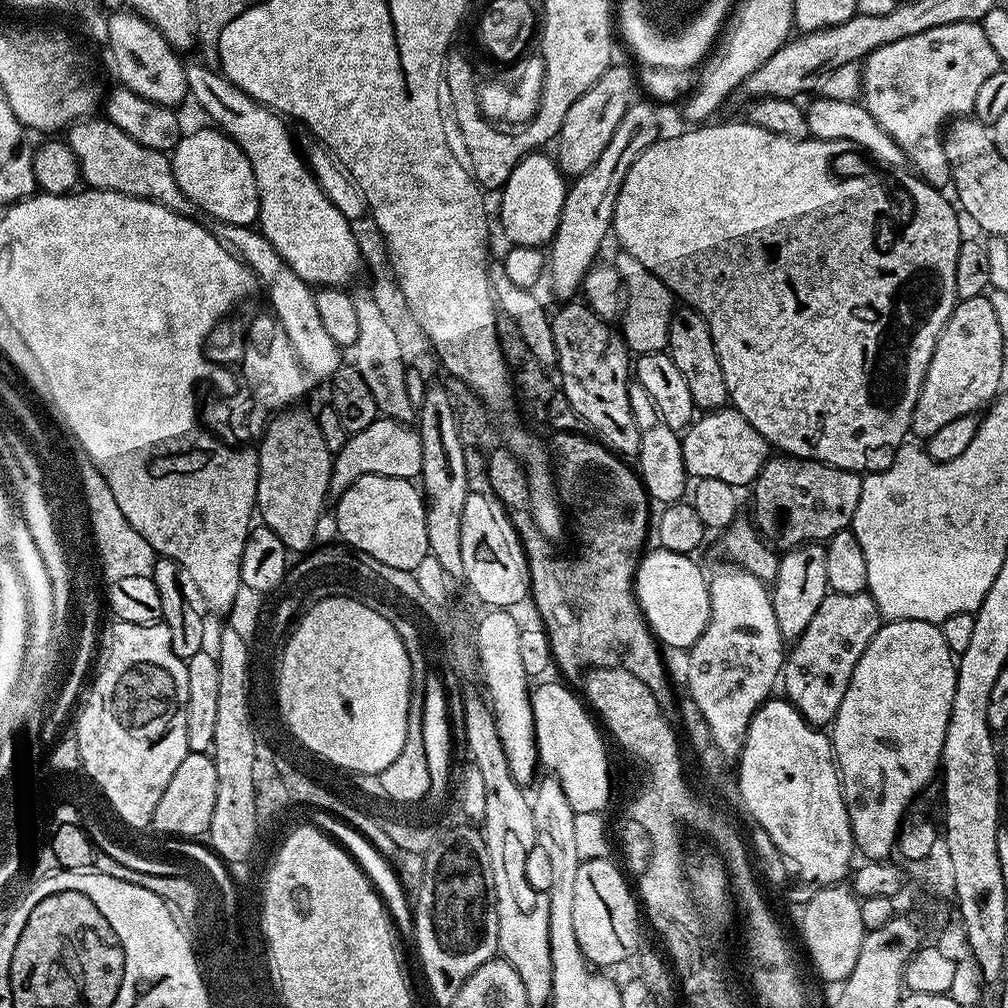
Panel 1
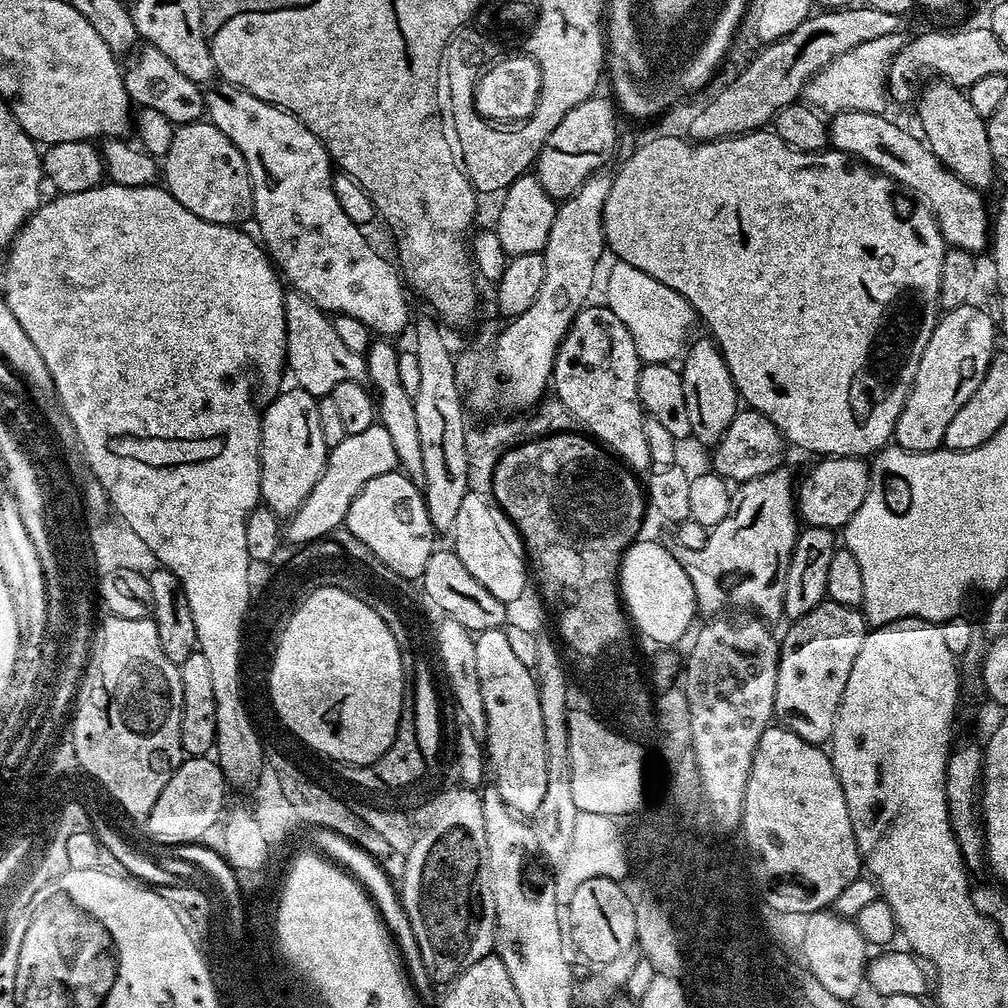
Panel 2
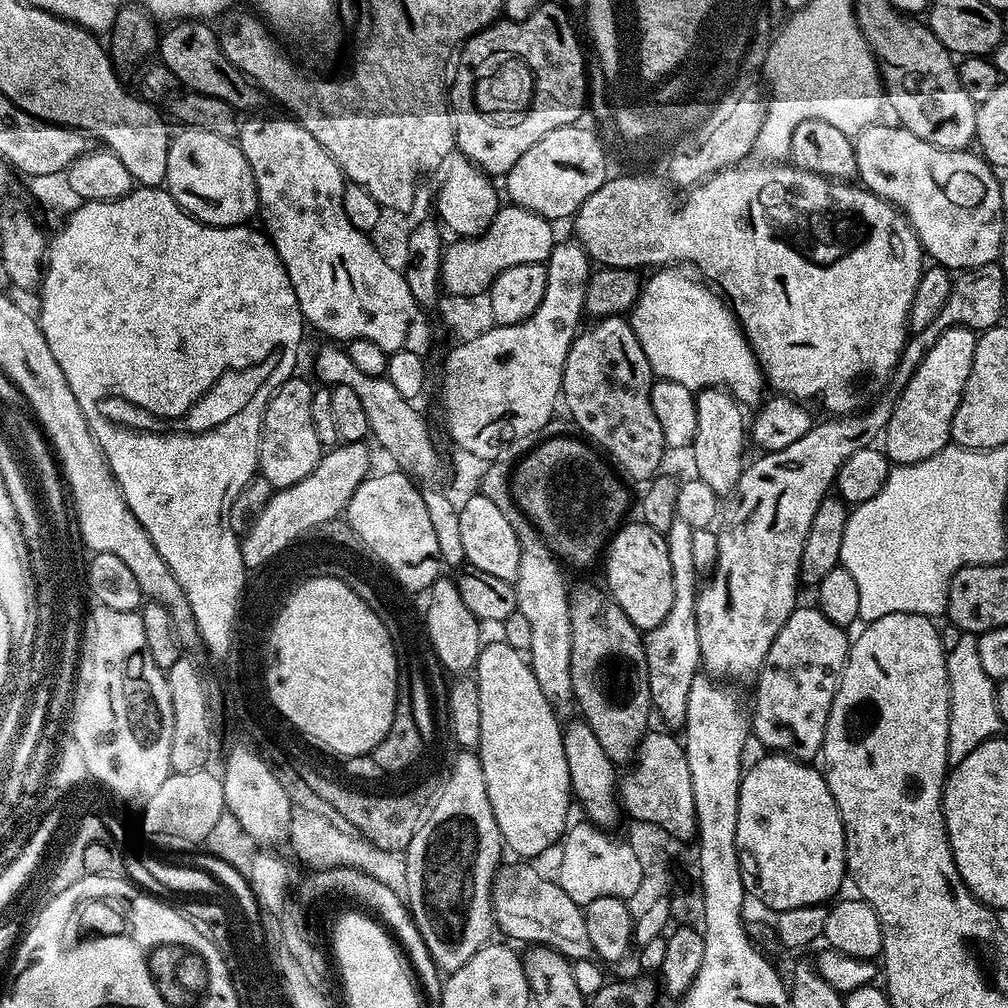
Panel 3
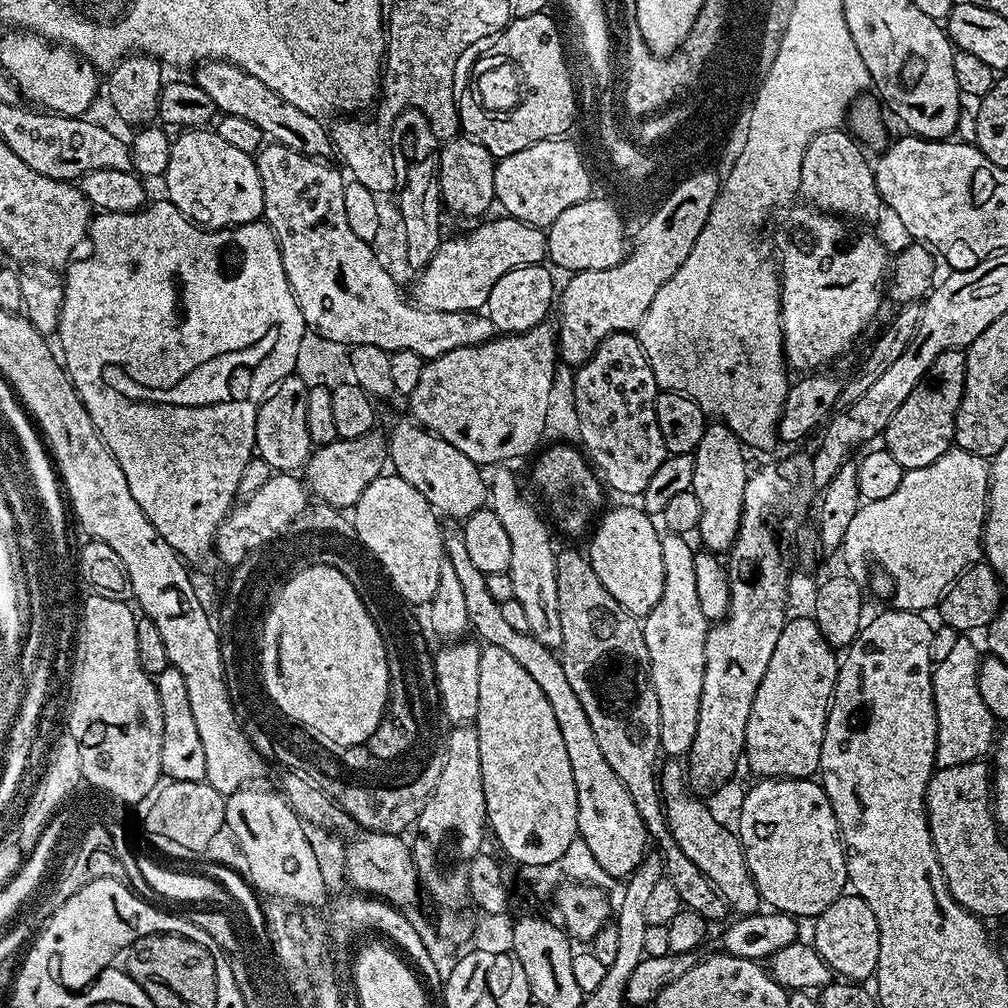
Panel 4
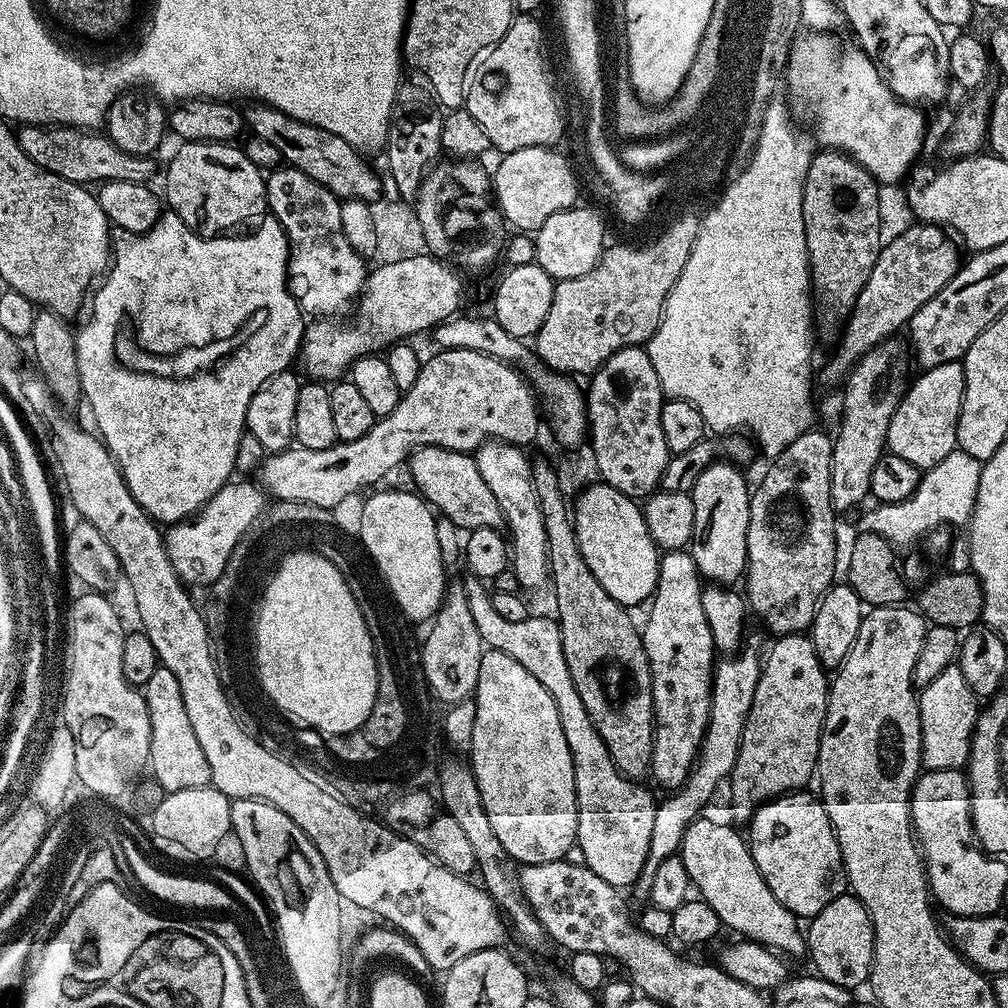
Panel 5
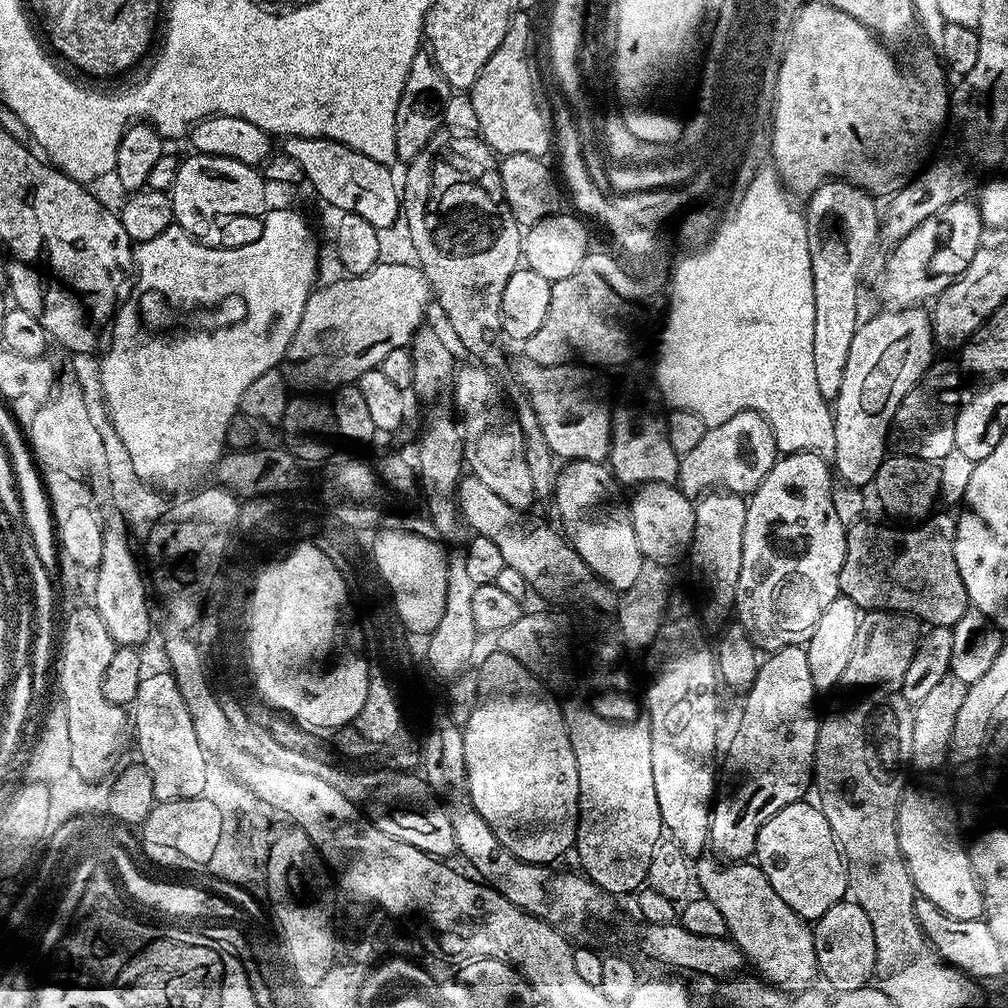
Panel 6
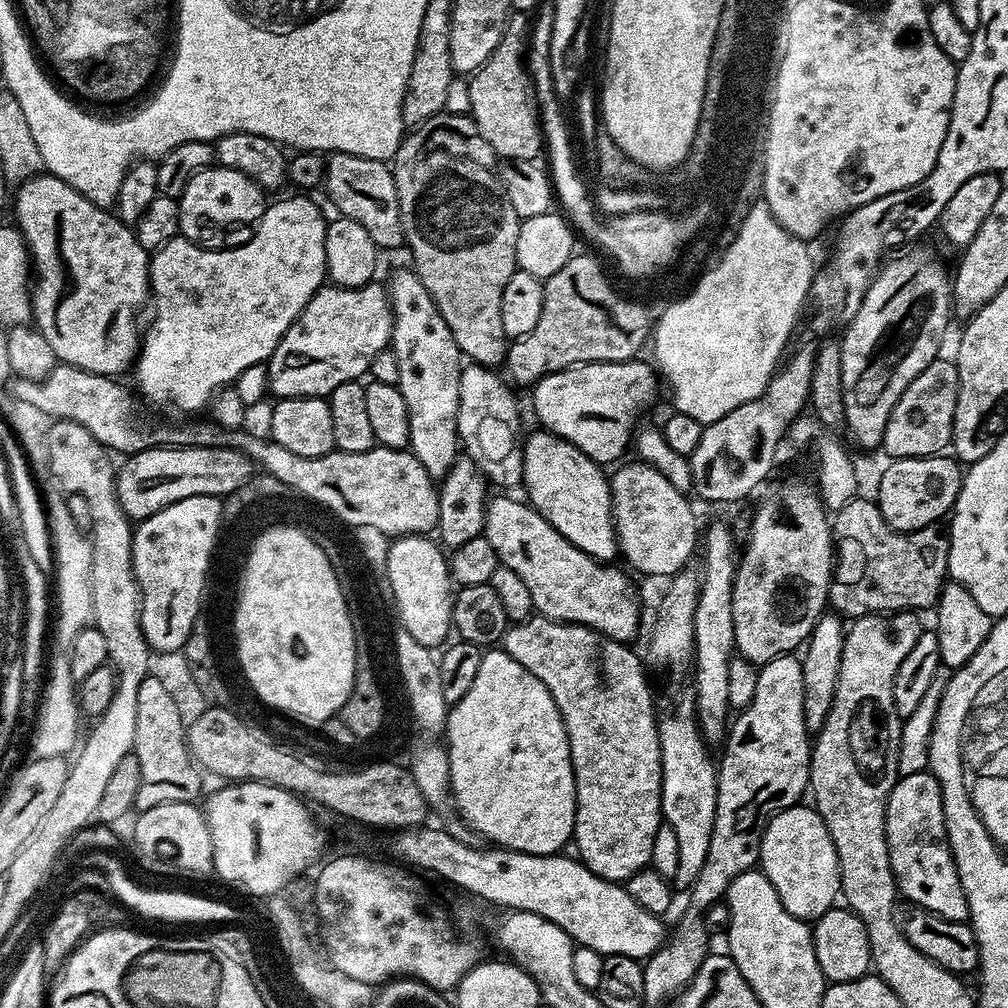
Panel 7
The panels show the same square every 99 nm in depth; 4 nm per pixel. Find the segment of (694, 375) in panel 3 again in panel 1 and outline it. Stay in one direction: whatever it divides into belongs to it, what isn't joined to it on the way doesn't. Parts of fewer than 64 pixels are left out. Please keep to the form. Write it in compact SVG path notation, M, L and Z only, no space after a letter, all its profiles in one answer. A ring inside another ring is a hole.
M622 250L617 251L614 266L620 275L622 292L626 297L626 311L622 316L622 339L625 345L636 354L665 351L668 348L670 322L674 311L672 291L653 272L646 270L646 266L638 262L638 258Z

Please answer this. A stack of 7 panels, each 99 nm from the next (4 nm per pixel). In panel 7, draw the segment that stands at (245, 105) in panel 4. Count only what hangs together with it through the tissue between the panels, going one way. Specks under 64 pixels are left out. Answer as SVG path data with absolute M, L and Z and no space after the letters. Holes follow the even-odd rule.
M333 152L324 166L323 191L328 191L339 215L358 222L374 238L377 249L399 248L405 243L404 227L400 221L400 207L396 199L391 167L385 161L362 158L345 152Z

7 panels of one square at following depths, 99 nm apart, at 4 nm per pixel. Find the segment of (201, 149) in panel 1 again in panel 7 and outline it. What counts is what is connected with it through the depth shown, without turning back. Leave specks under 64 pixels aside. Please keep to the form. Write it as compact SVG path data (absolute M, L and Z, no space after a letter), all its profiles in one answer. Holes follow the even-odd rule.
M213 166L196 172L184 187L180 202L179 235L185 240L208 242L215 232L232 228L235 224L255 225L262 218L266 207L265 189L238 170Z

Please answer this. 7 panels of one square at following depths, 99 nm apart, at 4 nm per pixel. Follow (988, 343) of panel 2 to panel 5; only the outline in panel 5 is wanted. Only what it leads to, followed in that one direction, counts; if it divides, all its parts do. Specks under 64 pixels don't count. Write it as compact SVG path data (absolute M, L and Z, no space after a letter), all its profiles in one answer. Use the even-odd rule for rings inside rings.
M959 360L923 369L916 381L907 385L888 427L887 451L906 458L915 468L927 470L938 466L946 454L957 451L956 431L964 397L964 365Z

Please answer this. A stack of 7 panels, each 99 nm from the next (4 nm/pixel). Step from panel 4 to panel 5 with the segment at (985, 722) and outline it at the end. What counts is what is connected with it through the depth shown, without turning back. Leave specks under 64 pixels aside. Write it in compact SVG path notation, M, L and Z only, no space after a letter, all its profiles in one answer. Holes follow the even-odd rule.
M955 663L942 670L938 677L919 691L917 700L922 730L921 767L925 771L963 769L968 762L969 744L980 713L980 700L967 685L960 666Z

